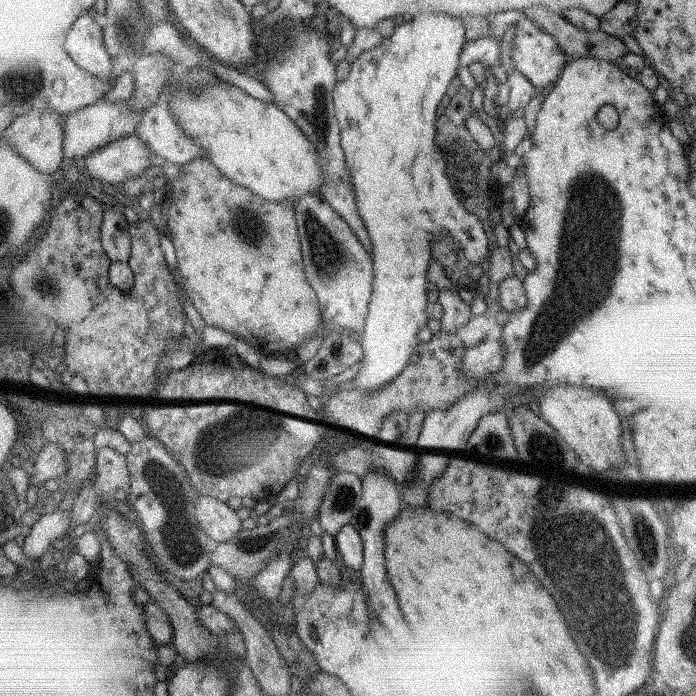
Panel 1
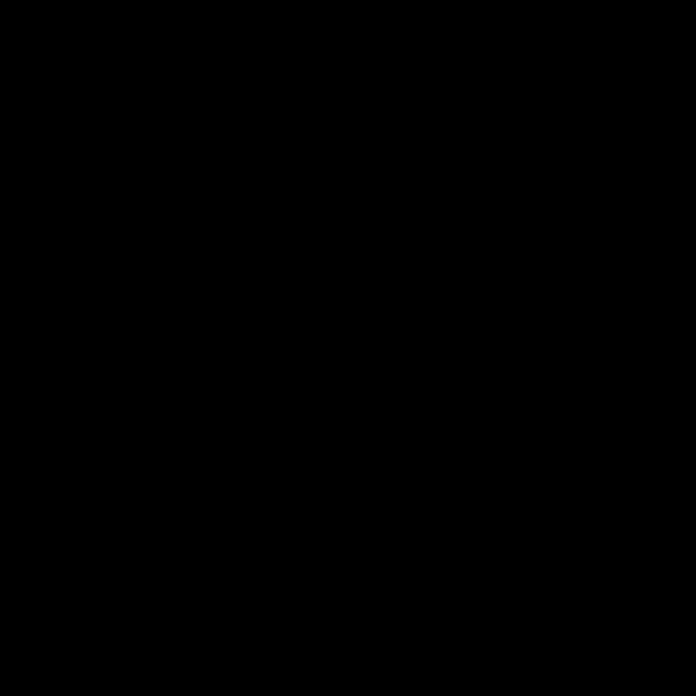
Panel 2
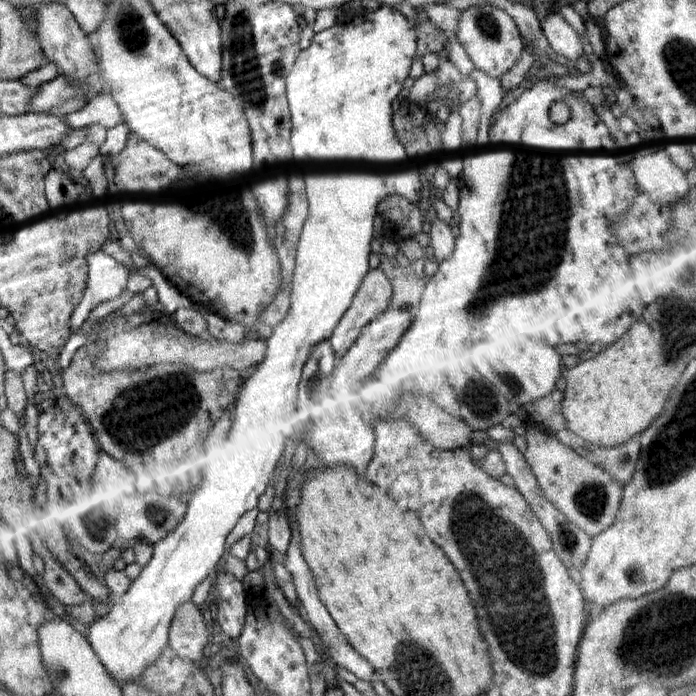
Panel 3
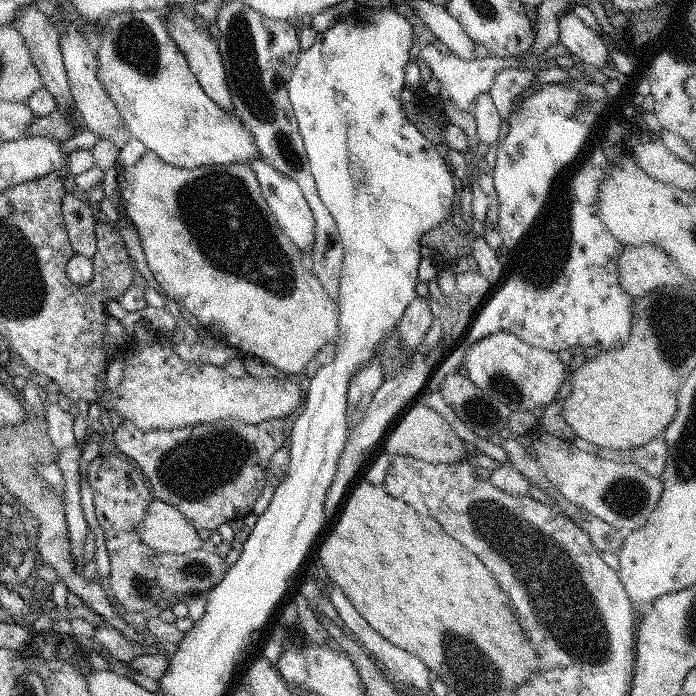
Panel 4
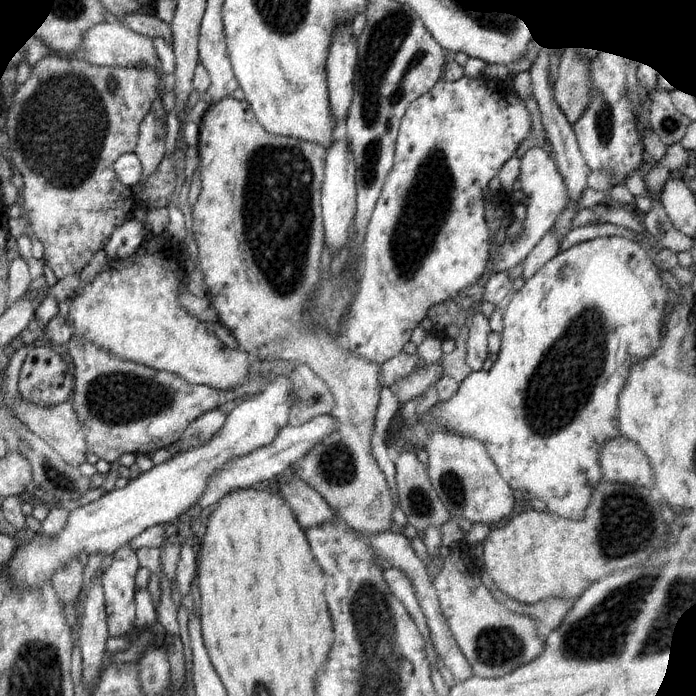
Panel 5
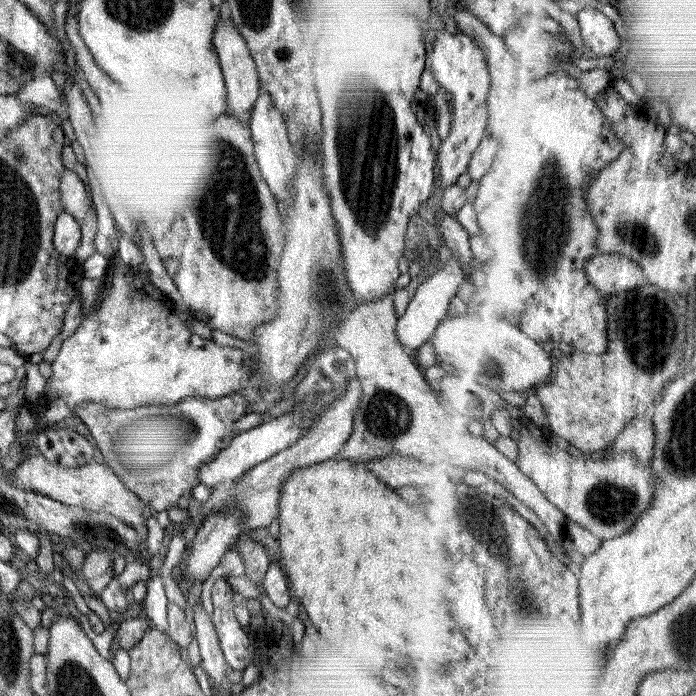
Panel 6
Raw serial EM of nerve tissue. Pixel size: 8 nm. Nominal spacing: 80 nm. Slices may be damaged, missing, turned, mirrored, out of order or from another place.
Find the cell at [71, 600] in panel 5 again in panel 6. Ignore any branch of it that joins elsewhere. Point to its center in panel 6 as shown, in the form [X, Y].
[179, 631]

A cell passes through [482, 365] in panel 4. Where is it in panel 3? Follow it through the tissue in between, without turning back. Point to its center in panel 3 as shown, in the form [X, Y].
[522, 371]

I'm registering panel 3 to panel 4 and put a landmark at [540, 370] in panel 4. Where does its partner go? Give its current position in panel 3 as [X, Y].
[535, 360]

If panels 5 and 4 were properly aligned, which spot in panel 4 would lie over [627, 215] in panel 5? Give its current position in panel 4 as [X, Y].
[545, 72]

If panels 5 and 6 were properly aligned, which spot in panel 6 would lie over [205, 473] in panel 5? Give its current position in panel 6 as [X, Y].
[267, 476]

